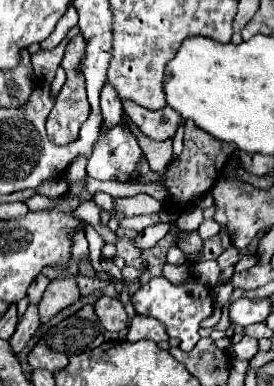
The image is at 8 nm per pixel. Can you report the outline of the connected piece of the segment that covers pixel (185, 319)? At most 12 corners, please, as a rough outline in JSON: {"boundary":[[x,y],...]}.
{"boundary":[[153,277],[133,293],[137,313],[159,319],[181,351],[197,345],[213,313],[195,277]]}

